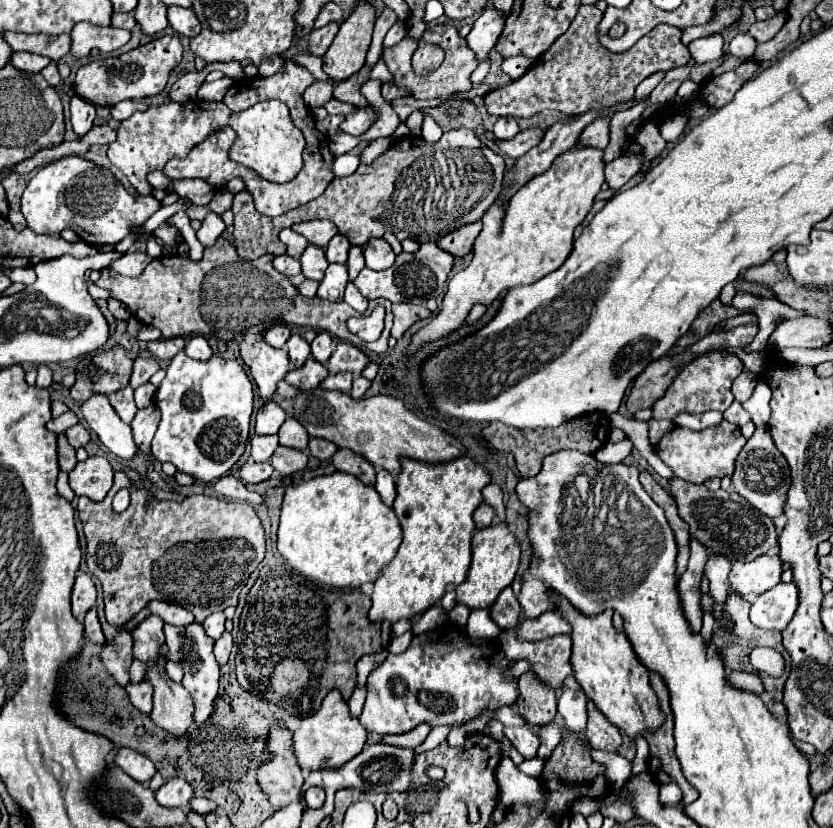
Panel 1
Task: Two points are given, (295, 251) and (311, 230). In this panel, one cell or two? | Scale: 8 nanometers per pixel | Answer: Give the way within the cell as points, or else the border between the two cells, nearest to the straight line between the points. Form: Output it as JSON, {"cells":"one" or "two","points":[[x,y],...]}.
{"cells":"two","points":[[291,228],[294,232],[303,235],[303,237],[305,237],[305,239],[308,241],[308,244]]}

